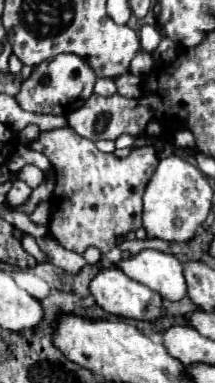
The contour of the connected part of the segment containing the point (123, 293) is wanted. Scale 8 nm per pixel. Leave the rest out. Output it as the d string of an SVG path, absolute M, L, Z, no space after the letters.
M108 268L102 270L92 282L90 282L90 292L100 308L104 308L108 314L120 316L120 318L130 318L130 320L144 320L144 322L154 322L164 316L164 306L160 294L150 290L148 286L128 278L120 268Z

